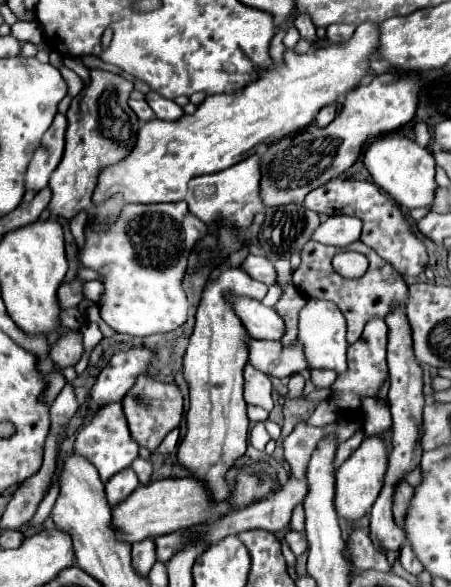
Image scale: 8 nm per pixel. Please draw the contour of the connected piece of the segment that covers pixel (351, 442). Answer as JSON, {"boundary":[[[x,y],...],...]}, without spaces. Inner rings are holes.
{"boundary":[[[360,428],[360,430],[356,430],[346,442],[342,442],[340,444],[340,448],[338,448],[338,456],[336,456],[336,468],[360,446],[360,442],[362,442],[362,438],[364,438],[364,430]]]}

